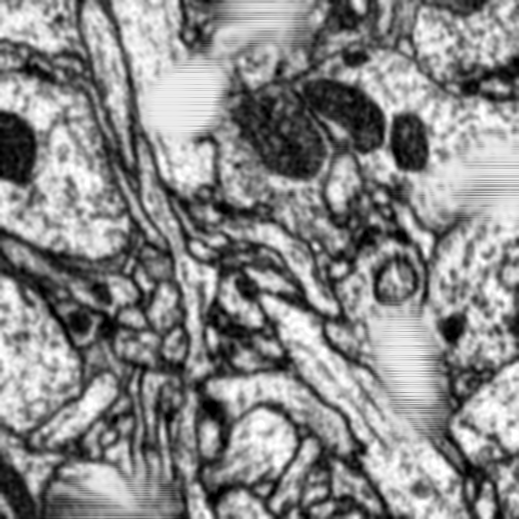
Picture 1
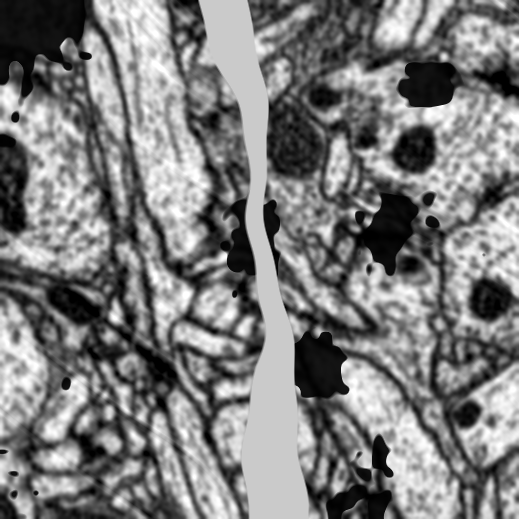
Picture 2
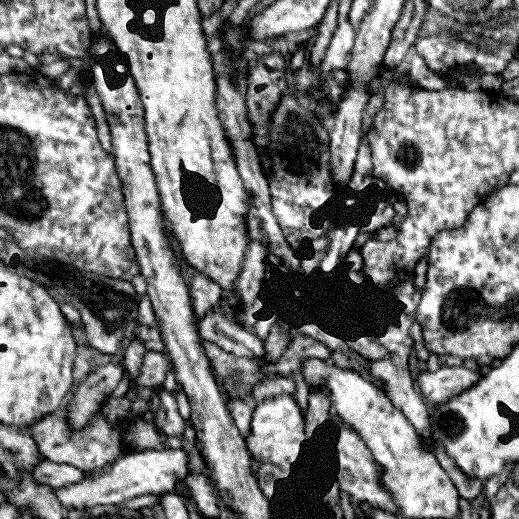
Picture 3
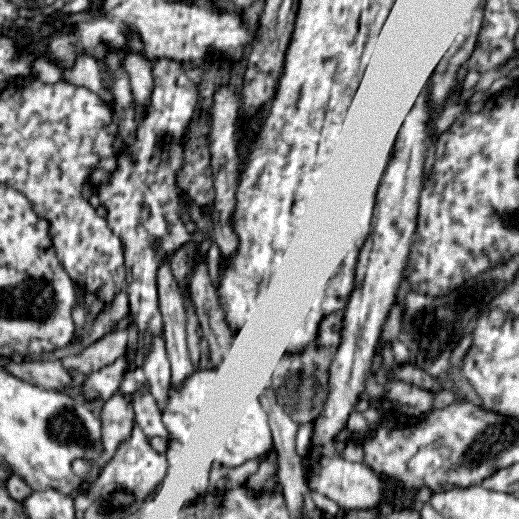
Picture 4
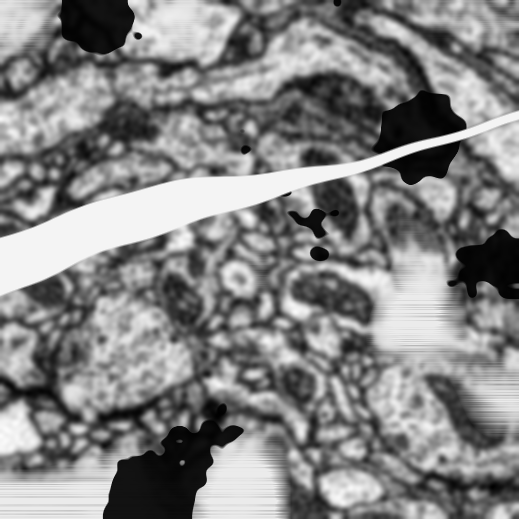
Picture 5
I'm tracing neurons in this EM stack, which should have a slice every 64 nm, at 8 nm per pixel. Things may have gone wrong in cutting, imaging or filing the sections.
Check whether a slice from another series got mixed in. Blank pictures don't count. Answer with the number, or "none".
5

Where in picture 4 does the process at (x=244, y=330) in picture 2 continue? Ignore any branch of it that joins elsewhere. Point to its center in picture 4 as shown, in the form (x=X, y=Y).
(x=212, y=258)

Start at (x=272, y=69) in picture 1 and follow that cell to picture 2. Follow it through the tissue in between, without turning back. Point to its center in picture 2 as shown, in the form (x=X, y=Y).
(x=271, y=80)

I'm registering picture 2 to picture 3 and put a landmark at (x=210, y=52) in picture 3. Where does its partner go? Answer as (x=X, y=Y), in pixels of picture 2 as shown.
(x=186, y=62)

